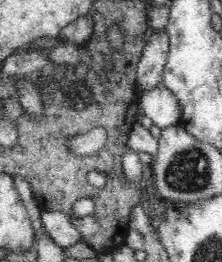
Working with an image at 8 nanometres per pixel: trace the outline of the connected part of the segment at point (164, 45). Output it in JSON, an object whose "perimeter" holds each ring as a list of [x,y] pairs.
{"perimeter":[[[167,29],[155,30],[143,48],[137,68],[137,84],[143,90],[153,88],[162,80],[162,74],[171,46]]]}

